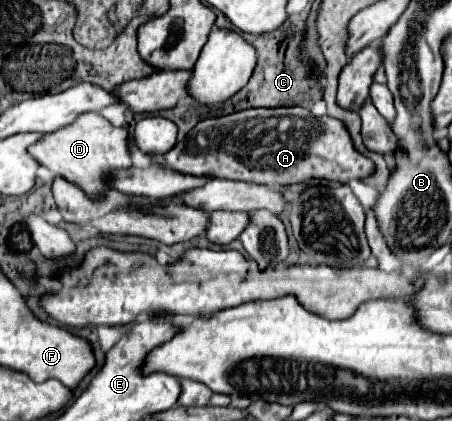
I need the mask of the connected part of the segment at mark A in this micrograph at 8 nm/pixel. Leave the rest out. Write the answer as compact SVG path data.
M303 106L247 108L247 110L233 112L231 116L205 118L173 150L169 150L163 156L151 156L151 160L193 176L211 174L215 178L255 182L255 184L265 184L271 188L283 188L289 184L307 182L309 178L327 178L331 182L347 184L349 180L365 180L375 172L373 160L355 150L351 134L341 120L331 116L317 118Z

